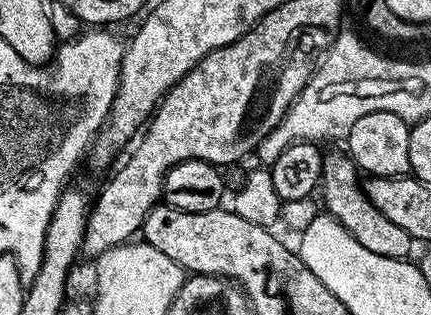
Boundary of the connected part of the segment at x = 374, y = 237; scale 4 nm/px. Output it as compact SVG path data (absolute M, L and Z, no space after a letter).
M340 152L340 154L332 155L329 153L325 157L322 194L323 190L323 209L338 219L342 228L346 228L346 232L350 232L350 236L354 236L358 240L358 244L362 244L362 248L370 248L370 252L378 252L378 256L387 258L407 259L411 255L408 253L411 252L412 246L414 247L413 238L405 230L398 228L398 224L386 220L386 216L382 216L382 212L378 212L378 208L374 208L374 204L370 204L370 200L364 195L358 167L347 153Z

